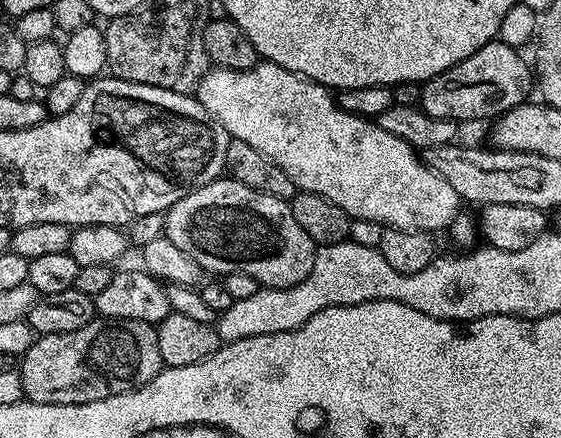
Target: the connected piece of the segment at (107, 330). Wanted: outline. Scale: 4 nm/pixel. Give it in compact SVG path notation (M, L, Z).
M96 319L85 323L85 327L81 327L77 331L65 331L65 335L36 336L35 342L27 348L26 353L23 354L21 360L18 362L17 368L21 375L23 395L26 400L36 401L38 405L80 405L81 403L93 403L94 401L100 401L118 393L129 393L132 389L138 389L139 386L153 380L159 374L160 369L164 368L164 363L161 359L161 350L157 347L157 331L154 325L150 325L144 321L108 321L106 319Z

